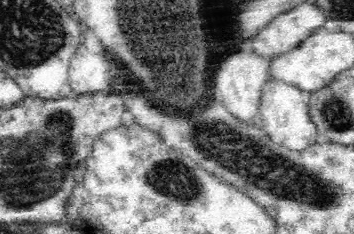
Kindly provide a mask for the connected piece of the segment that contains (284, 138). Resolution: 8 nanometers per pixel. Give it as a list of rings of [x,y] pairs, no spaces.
[[[266,80],[260,92],[258,123],[265,133],[278,145],[292,150],[304,150],[317,141],[316,125],[309,116],[308,92],[278,80]]]

